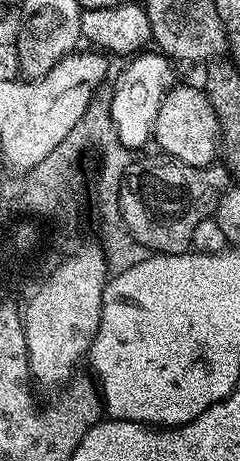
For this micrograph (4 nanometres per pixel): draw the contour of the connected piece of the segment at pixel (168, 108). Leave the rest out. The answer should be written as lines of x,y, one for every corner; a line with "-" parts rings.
174,83
161,97
151,120
151,136
162,148
166,157
181,160
187,166
209,168
213,159
218,159
221,142
221,127
211,110
209,100
200,87

